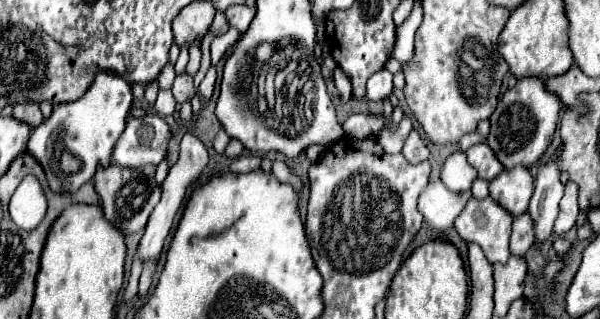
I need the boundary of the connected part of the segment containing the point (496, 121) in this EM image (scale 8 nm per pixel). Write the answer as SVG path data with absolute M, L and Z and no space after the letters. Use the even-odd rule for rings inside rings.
M539 77L519 79L517 85L499 99L497 109L491 115L491 131L487 137L487 145L493 149L493 153L503 163L505 169L511 169L515 165L529 167L541 159L541 155L553 141L559 111L561 101L559 97L555 97L545 89L543 79Z

